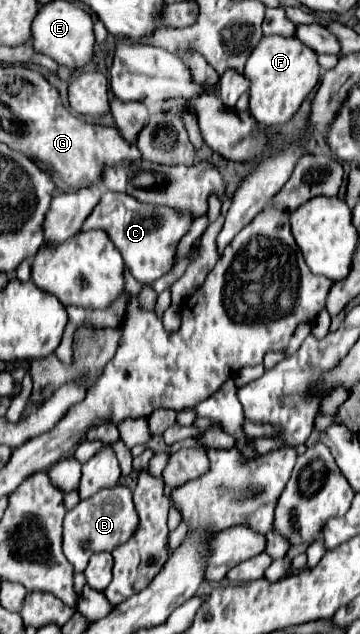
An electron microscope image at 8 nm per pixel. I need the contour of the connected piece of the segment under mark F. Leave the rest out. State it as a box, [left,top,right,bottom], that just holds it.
[245,36,319,126]

